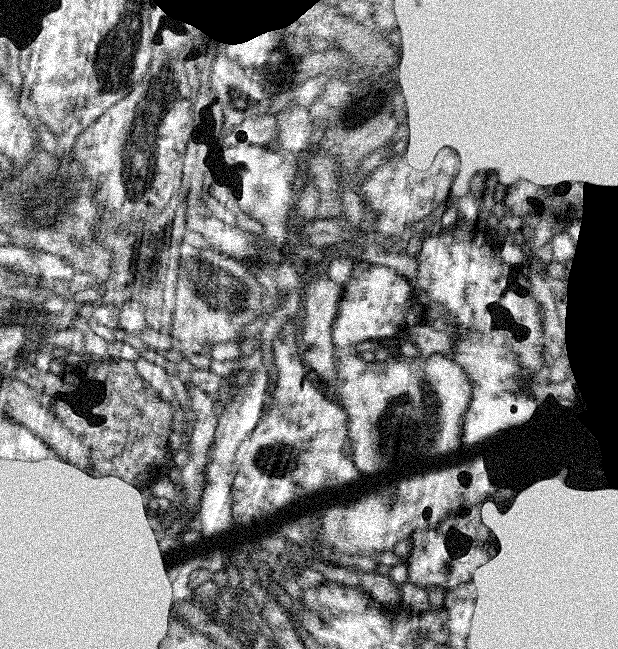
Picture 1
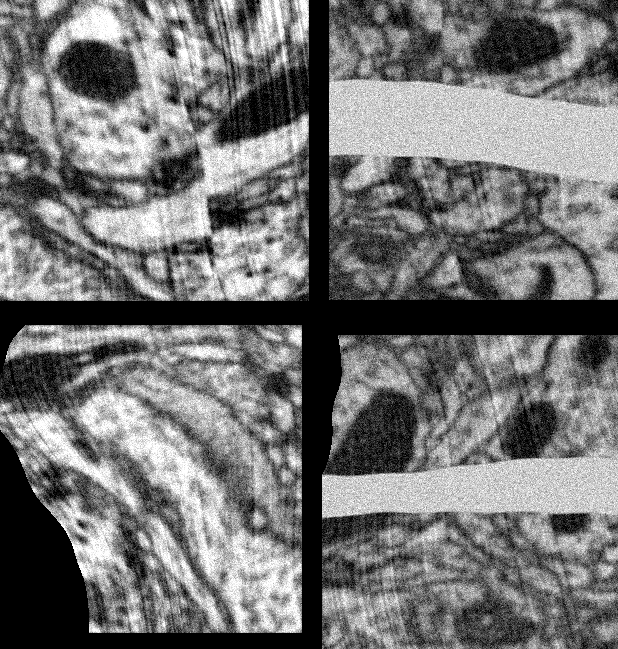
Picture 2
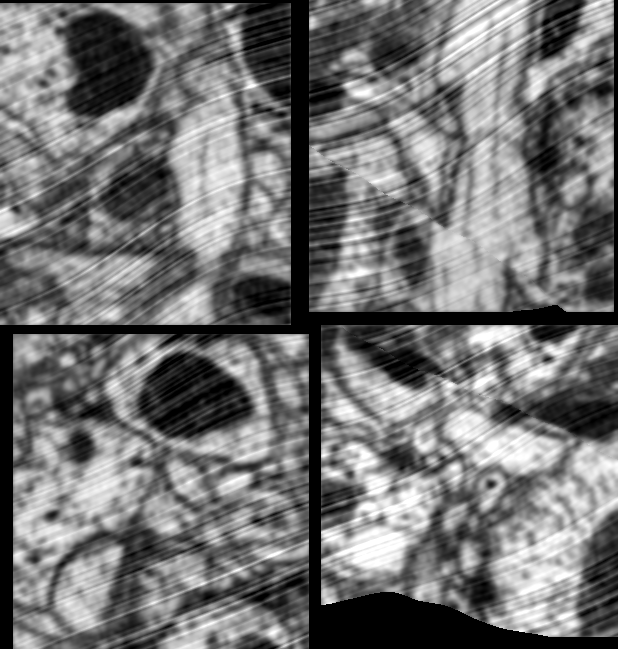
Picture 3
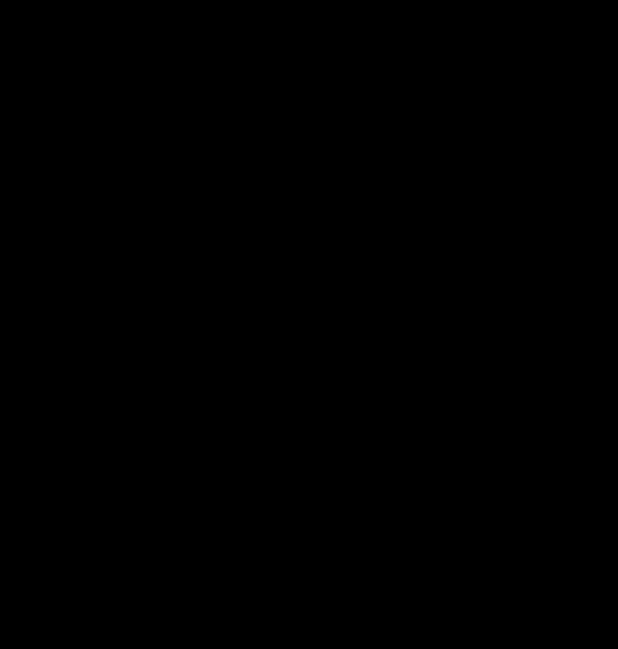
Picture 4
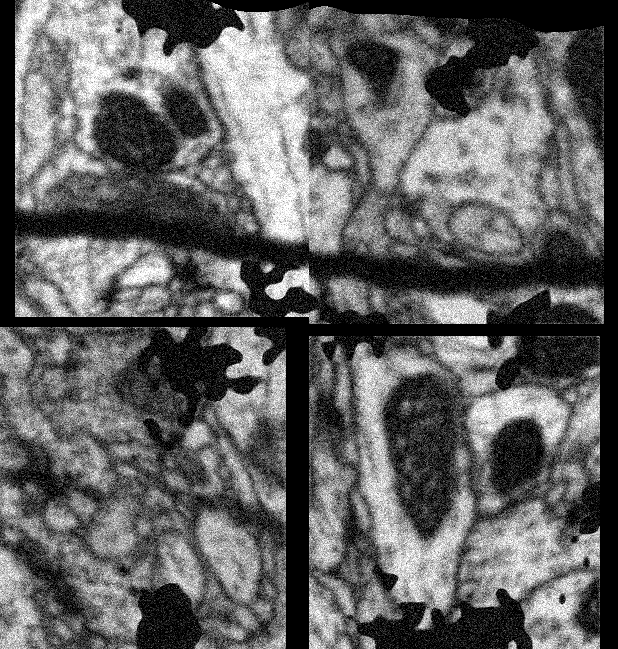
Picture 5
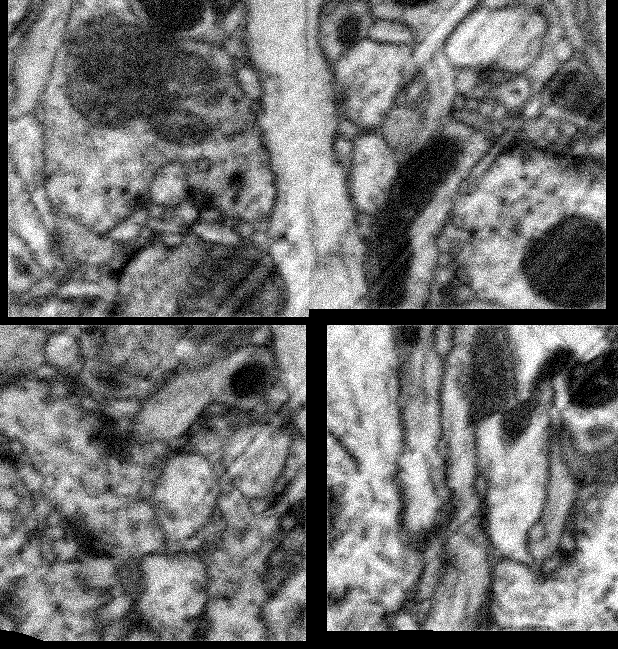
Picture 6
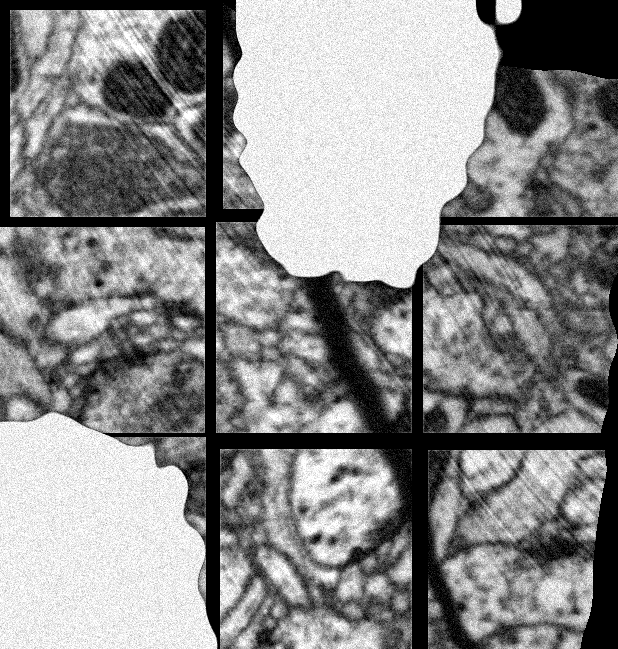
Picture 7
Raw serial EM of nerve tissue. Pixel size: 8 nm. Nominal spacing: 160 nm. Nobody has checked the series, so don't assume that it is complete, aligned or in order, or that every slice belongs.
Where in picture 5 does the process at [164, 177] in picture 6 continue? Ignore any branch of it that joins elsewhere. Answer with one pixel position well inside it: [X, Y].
[150, 270]

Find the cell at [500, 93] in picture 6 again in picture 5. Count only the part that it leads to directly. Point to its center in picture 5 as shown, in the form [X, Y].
[493, 157]

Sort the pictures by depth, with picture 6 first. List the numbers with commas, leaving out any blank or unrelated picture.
6, 5, 7, 1, 2, 3

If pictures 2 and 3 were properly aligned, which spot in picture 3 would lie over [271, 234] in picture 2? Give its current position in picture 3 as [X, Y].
[356, 485]

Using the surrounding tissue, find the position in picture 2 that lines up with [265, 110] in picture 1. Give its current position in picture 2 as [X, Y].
[392, 27]

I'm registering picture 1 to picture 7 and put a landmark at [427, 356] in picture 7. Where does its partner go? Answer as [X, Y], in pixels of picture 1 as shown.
[411, 342]

